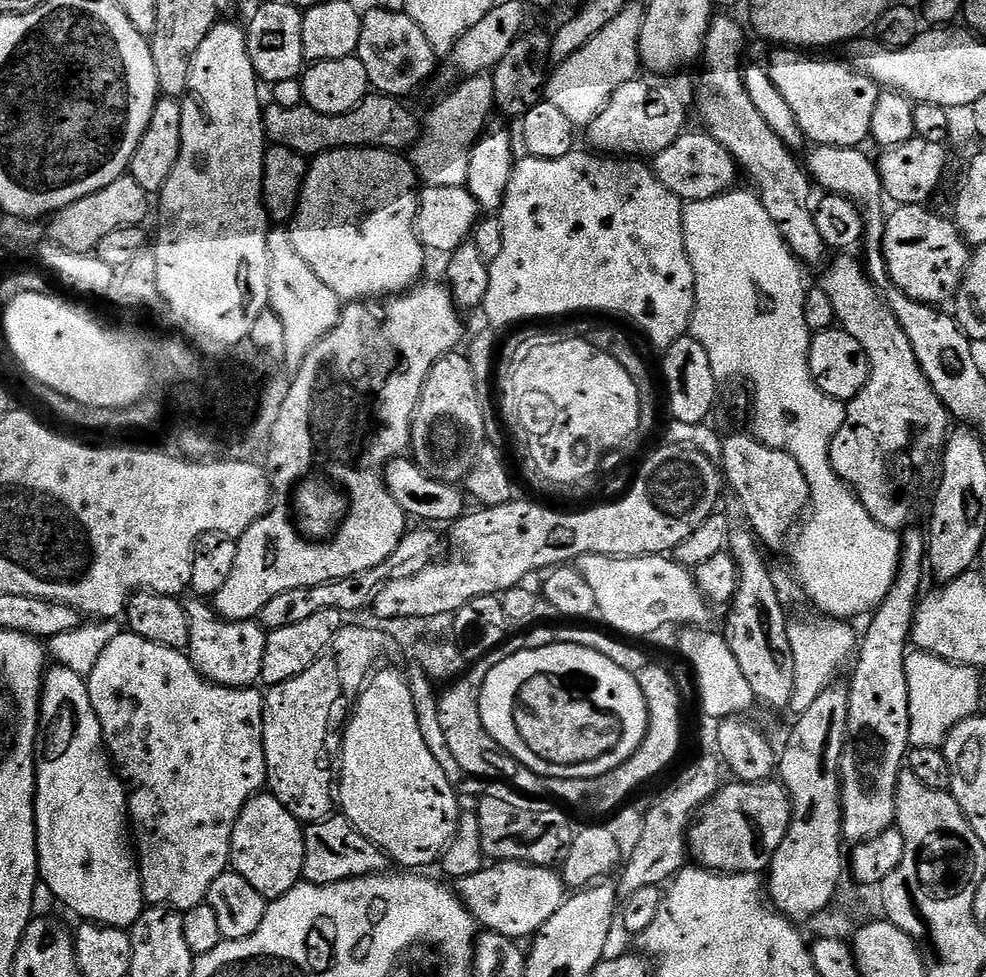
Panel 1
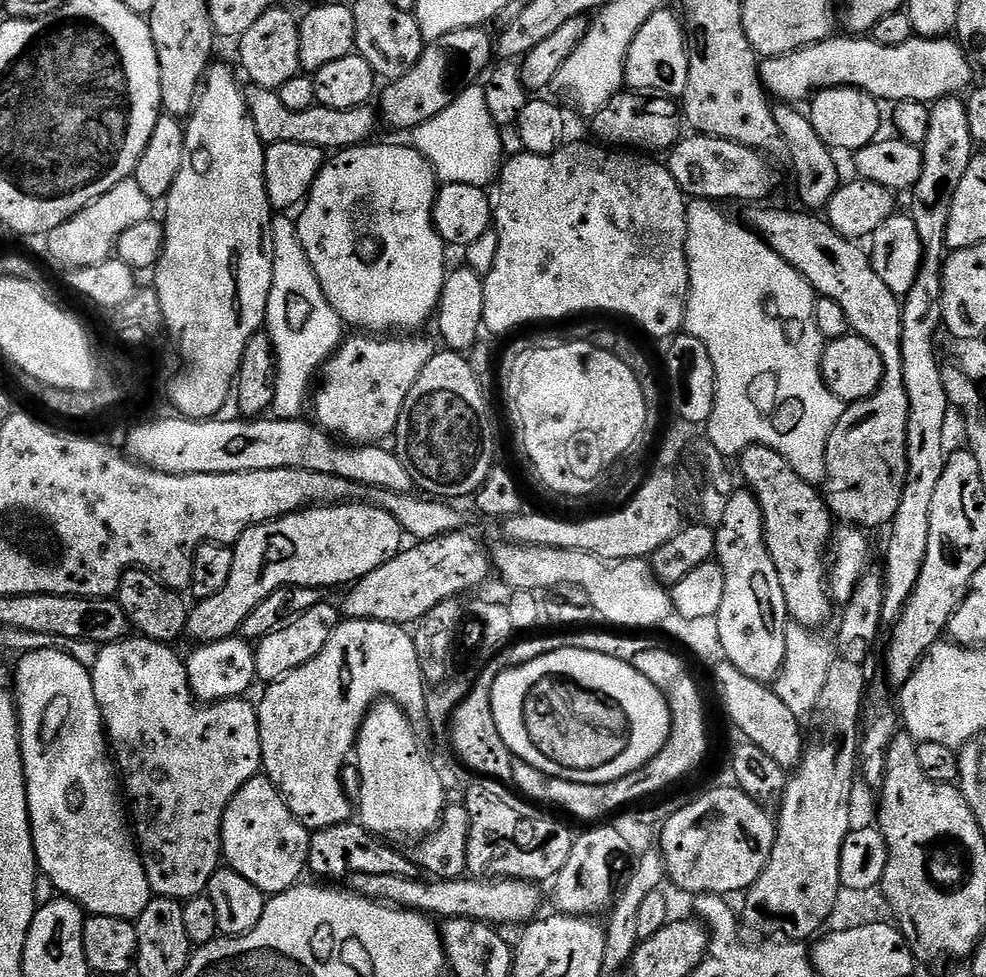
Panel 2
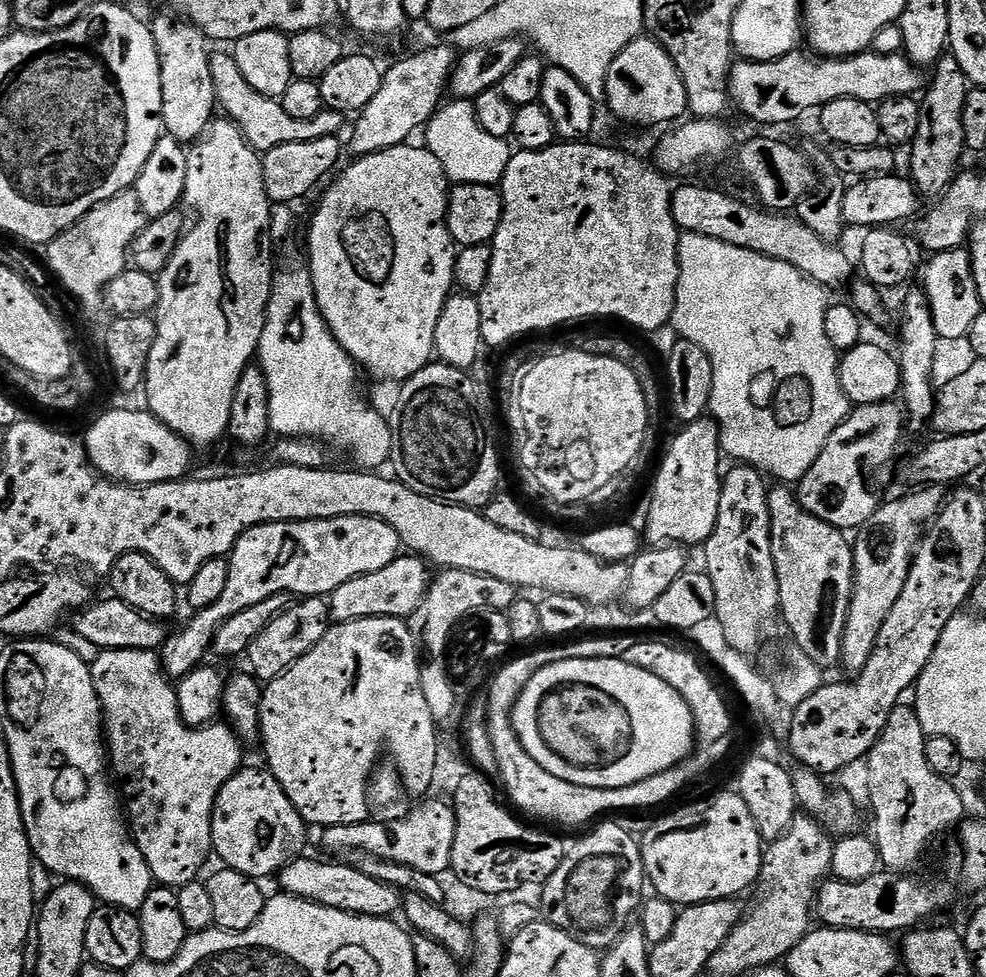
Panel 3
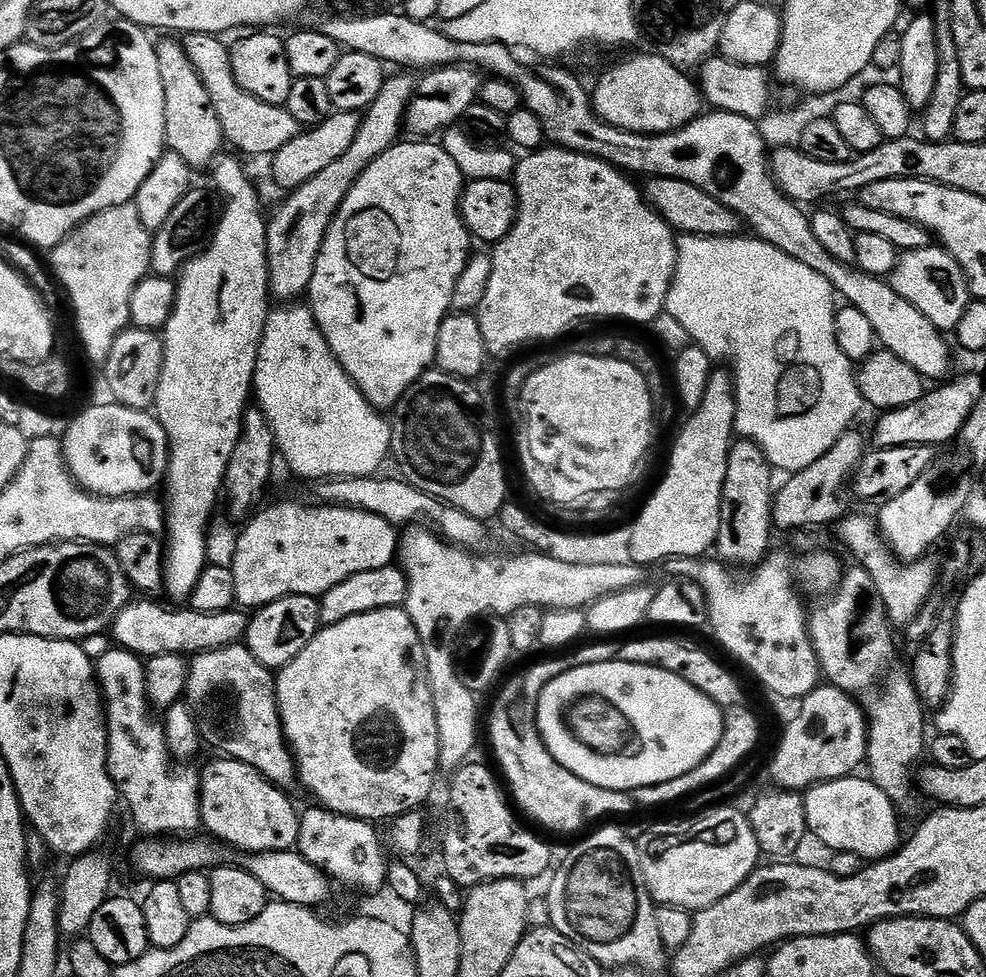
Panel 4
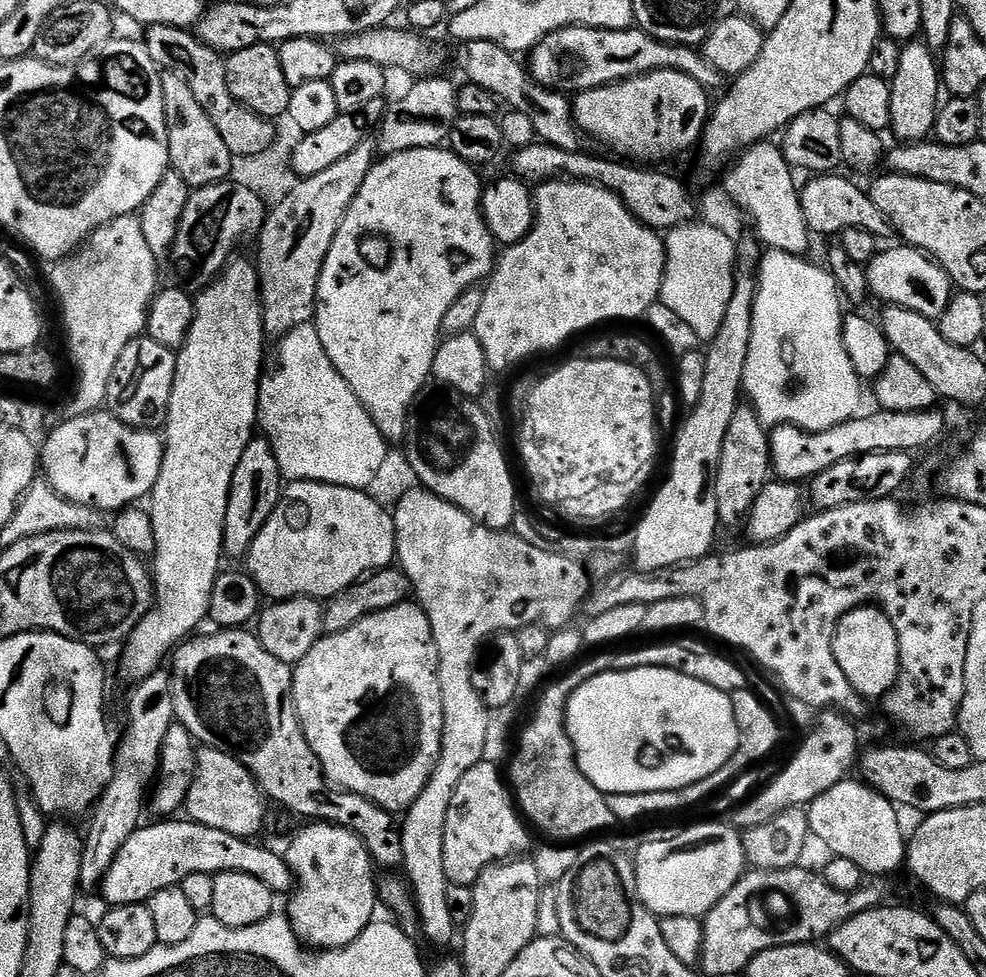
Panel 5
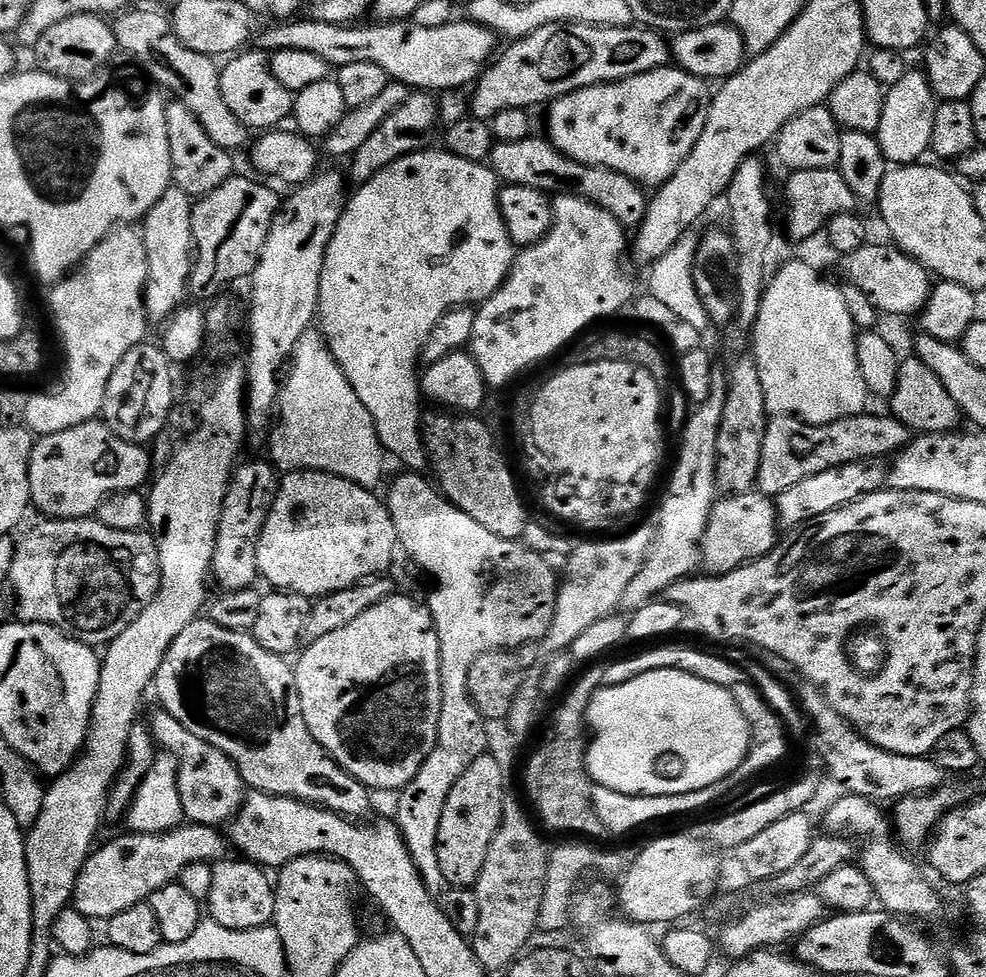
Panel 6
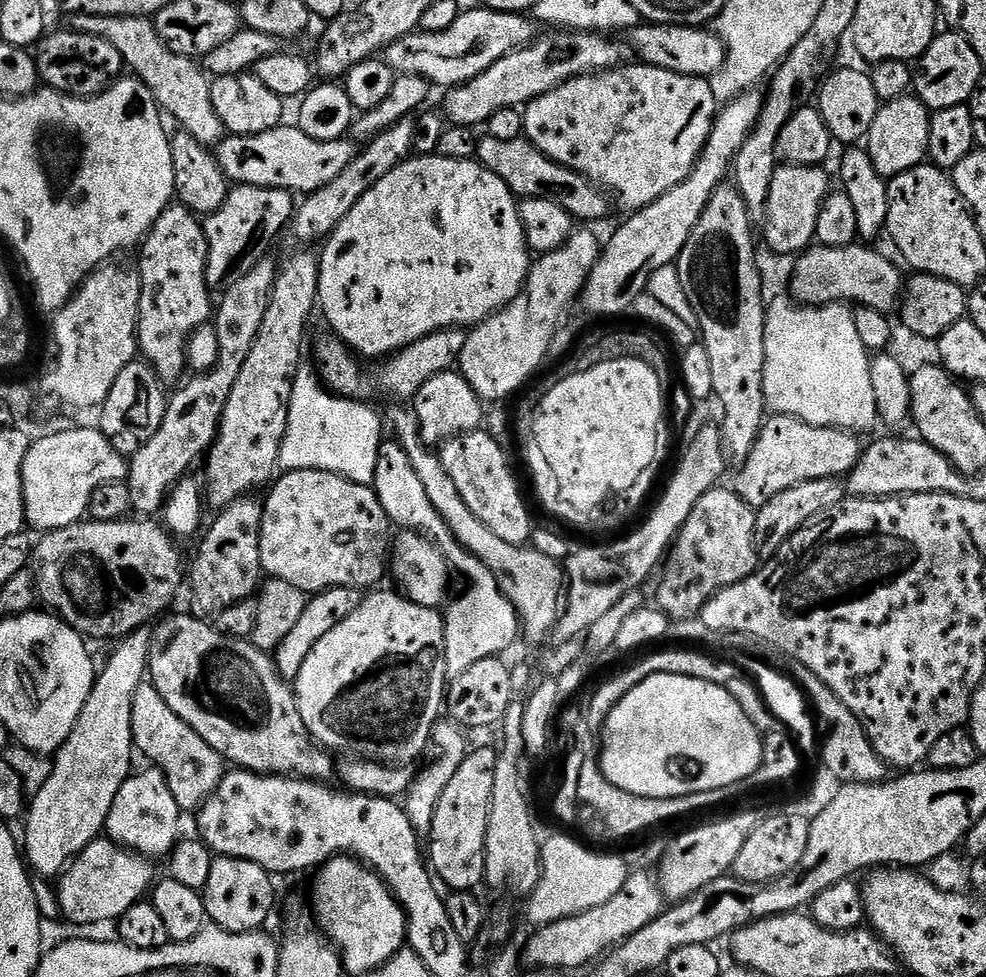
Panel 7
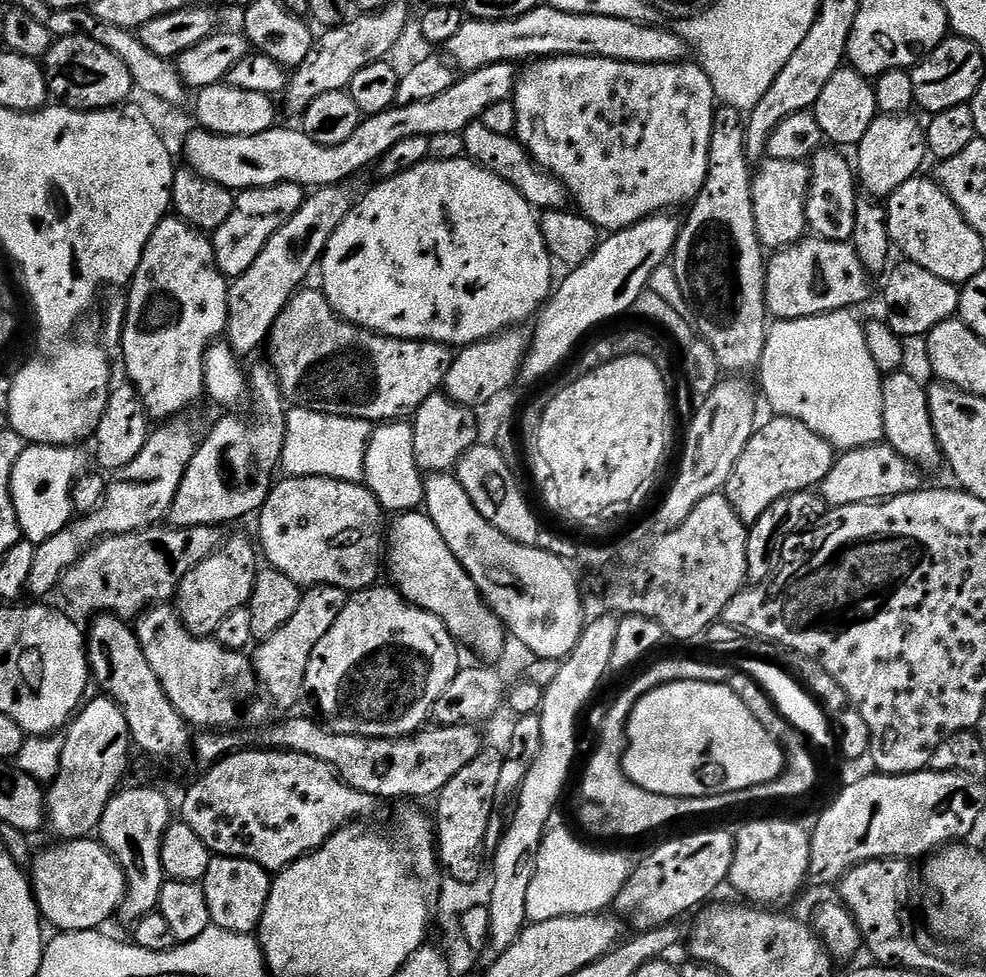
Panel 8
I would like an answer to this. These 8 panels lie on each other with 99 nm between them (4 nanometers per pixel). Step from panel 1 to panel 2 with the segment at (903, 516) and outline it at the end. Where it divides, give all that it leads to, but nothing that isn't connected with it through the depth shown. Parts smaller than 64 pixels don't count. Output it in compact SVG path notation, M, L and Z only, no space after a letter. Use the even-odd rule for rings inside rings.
M764 208L761 212L756 212L752 216L752 224L756 227L756 232L762 239L768 243L767 247L775 252L780 259L787 262L794 270L798 270L798 274L802 274L802 278L806 278L806 282L812 287L813 293L817 297L825 296L834 302L838 302L838 306L842 306L842 314L846 314L848 319L848 327L855 335L866 338L866 342L870 342L870 346L874 346L874 350L878 350L878 354L882 358L882 366L884 367L884 380L880 383L880 389L870 398L858 400L854 404L849 404L841 411L840 420L834 426L834 430L824 441L824 479L822 481L822 499L828 507L828 511L832 513L837 521L843 522L848 526L859 526L861 529L880 528L891 525L894 514L898 514L898 502L902 500L902 490L904 483L908 480L908 455L906 454L906 430L908 429L908 395L906 394L906 386L902 378L902 350L900 349L900 310L901 301L892 293L875 271L872 269L871 261L867 255L864 256L859 252L855 243L849 242L846 238L842 238L828 225L823 219L813 218L811 215L805 214L803 211L796 212L779 212L776 208Z

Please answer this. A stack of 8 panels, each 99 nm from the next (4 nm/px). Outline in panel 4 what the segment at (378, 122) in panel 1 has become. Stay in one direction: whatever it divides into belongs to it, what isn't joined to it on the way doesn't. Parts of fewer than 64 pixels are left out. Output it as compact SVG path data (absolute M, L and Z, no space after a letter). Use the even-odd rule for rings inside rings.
M206 34L184 36L182 40L194 70L198 70L198 78L202 78L202 86L206 86L206 94L210 94L214 102L218 122L222 122L225 141L229 145L233 144L241 157L271 158L278 150L282 150L282 146L286 146L286 142L290 142L290 138L300 133L302 126L294 118L294 114L288 112L287 107L262 102L254 98L254 94L246 94L246 90L238 86L234 79L234 70L230 66L230 48L224 42L219 36Z

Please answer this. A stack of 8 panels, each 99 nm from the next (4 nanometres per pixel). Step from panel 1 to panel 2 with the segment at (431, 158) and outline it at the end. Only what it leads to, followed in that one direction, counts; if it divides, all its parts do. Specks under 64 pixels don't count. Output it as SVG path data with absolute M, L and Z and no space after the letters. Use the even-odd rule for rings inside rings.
M469 86L459 96L454 98L454 102L450 106L446 106L446 110L442 110L442 114L430 118L430 122L422 122L422 126L411 129L410 136L412 136L412 140L410 139L410 144L411 147L417 148L428 159L430 166L436 172L437 181L444 184L465 184L466 186L478 186L479 188L487 189L495 181L496 177L499 176L502 167L501 157L492 156L492 132L494 133L495 128L496 123L494 122L494 118L490 118L490 110L486 107L486 94L483 87Z

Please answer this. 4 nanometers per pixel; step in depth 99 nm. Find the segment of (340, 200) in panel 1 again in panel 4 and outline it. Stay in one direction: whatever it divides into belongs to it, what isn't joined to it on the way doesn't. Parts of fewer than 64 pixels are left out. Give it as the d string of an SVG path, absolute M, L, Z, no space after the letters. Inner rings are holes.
M397 142L393 148L386 150L386 154L382 154L377 160L370 162L368 169L354 182L350 194L346 194L342 206L336 211L332 225L328 227L328 233L322 242L322 250L318 254L318 262L314 266L314 278L310 278L310 286L306 293L307 303L312 309L314 318L322 330L334 358L338 358L342 370L346 370L346 374L354 382L354 386L358 386L358 390L377 410L395 409L396 405L400 403L400 399L410 390L410 386L418 383L421 376L435 365L438 326L442 326L445 316L449 315L454 286L458 283L458 278L462 278L462 270L466 270L468 261L474 252L472 235L468 232L468 228L460 216L460 195L464 193L466 183L462 170L458 170L454 158L450 158L450 154L446 154L443 143L404 143Z

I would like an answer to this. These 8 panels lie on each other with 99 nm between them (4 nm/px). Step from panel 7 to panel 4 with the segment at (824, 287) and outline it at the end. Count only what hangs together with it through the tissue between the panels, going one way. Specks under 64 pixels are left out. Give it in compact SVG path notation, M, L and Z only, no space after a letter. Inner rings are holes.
M939 246L903 253L897 259L890 283L898 294L902 294L902 298L906 298L906 302L910 302L910 306L914 306L914 310L922 310L922 314L926 314L926 318L942 334L955 333L970 303L968 283L958 262L954 262L951 254Z

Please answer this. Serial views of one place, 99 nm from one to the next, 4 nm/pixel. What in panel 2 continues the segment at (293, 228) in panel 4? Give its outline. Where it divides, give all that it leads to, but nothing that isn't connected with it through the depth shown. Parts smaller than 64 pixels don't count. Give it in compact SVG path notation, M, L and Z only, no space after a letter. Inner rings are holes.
M484 26L454 30L454 34L446 34L446 38L429 43L422 58L418 58L418 66L414 66L410 74L391 81L385 87L388 89L379 93L378 112L383 123L385 120L392 128L411 130L442 114L442 110L446 110L446 106L450 106L456 96L489 71L494 60L494 36L488 31Z

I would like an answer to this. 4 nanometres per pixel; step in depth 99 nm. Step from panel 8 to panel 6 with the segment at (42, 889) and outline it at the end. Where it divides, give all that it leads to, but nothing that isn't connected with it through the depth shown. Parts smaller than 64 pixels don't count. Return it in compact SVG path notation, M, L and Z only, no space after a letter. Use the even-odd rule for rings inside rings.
M185 823L171 832L138 832L120 836L109 844L101 843L88 857L78 874L76 889L72 895L72 904L91 922L106 922L114 918L114 914L122 914L122 910L130 910L130 906L143 904L154 890L162 890L162 886L179 881L182 870L186 866L194 866L194 862L212 864L217 860L225 859L230 852L230 844L225 833L219 827L211 828L205 824Z

